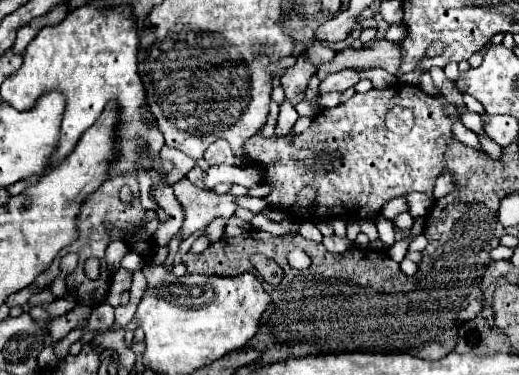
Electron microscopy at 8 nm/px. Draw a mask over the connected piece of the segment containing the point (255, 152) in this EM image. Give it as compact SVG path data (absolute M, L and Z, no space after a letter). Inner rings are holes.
M390 86L390 88L386 88L386 90L370 90L370 92L366 92L366 94L354 94L350 100L346 100L346 102L342 102L342 104L338 104L338 106L334 106L334 108L324 108L322 112L318 112L316 116L314 116L314 120L312 120L312 124L310 124L310 128L308 130L304 130L302 134L286 134L286 136L270 136L270 138L266 138L264 134L262 134L262 130L260 132L256 132L250 140L246 140L244 142L244 146L242 146L242 158L244 158L244 162L246 164L254 164L254 168L262 168L262 166L266 166L266 184L268 186L272 186L272 192L266 196L266 202L268 202L268 206L270 208L274 208L274 210L280 210L280 212L284 212L284 214L288 214L288 216L294 216L294 218L306 218L306 220L328 220L328 218L342 218L342 220L372 220L372 218L376 218L378 214L380 214L380 210L382 210L382 206L386 204L386 202L390 202L392 198L396 198L396 196L406 196L408 192L412 192L412 190L416 190L416 192L422 192L422 194L426 194L426 196L430 196L432 198L432 190L434 190L434 182L436 182L436 178L440 176L440 172L442 172L442 166L444 166L444 160L442 160L442 156L444 156L444 150L446 150L446 142L448 142L448 138L452 138L452 118L458 118L458 112L456 112L456 108L452 106L452 104L448 104L444 98L432 98L432 96L428 96L426 92L422 92L418 86ZM392 106L406 106L406 108L410 108L412 110L412 114L414 114L414 126L412 126L412 130L406 134L406 136L396 136L394 132L390 132L388 128L386 128L386 124L384 124L384 118L386 118L386 112L388 112L388 108L392 108ZM304 186L310 186L310 188L314 188L316 190L316 194L314 194L314 200L306 206L306 208L300 208L298 206L298 196L300 196L300 190L304 188Z

